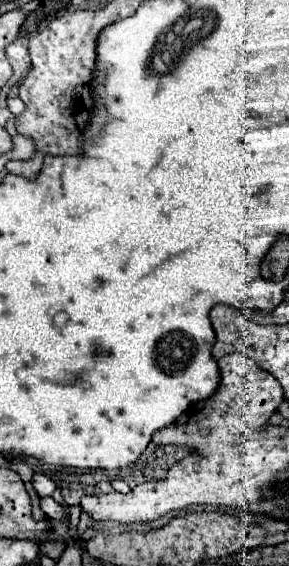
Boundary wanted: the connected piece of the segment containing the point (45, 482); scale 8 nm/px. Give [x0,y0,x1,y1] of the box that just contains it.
[32,474,56,496]

